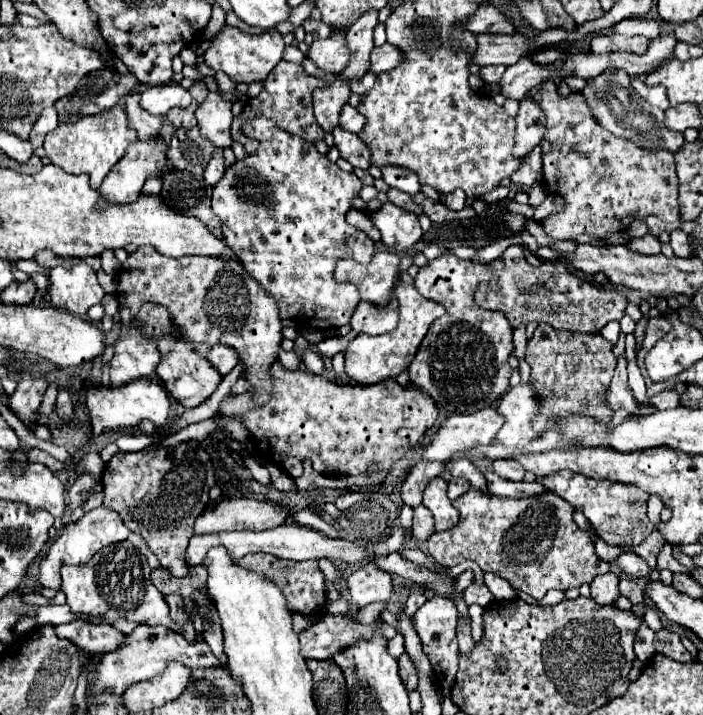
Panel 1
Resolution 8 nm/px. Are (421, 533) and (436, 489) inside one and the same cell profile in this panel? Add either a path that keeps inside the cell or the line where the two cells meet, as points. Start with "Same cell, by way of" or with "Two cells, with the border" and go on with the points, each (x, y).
Two cells, with the border (422, 504), (424, 505), (424, 507), (427, 507), (430, 510), (430, 513), (432, 513), (435, 521), (436, 532)

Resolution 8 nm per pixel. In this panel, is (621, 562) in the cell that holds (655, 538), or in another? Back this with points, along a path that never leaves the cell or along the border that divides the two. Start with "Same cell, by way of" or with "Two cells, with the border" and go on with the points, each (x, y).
Two cells, with the border (634, 552), (636, 552), (640, 557), (642, 557), (642, 559), (645, 559), (648, 562), (648, 565), (655, 572)

